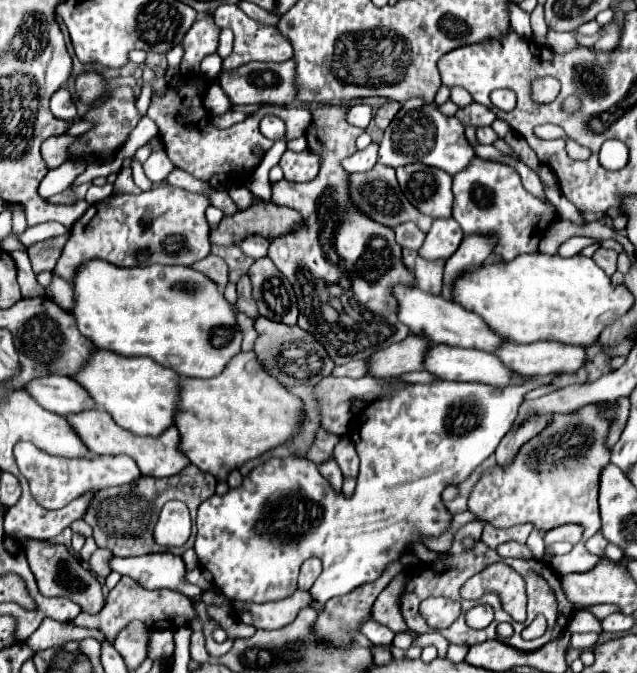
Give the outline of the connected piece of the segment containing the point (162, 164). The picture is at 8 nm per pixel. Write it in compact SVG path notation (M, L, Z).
M163 148L155 150L147 160L142 164L145 176L151 180L151 182L159 182L159 180L165 180L173 170L175 170L175 164L167 158L167 154Z

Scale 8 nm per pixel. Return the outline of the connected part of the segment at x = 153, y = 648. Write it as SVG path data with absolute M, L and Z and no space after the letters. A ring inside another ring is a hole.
M153 630L149 640L149 656L173 656L173 634L171 630Z

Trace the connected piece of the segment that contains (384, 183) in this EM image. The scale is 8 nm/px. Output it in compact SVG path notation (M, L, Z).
M375 164L369 172L349 174L349 196L353 198L353 204L357 204L361 212L365 212L365 216L369 216L371 220L377 220L379 224L385 224L387 228L397 228L397 224L403 224L403 222L415 222L423 232L427 232L433 224L431 216L417 212L417 208L413 208L413 204L403 196L395 178L395 170L389 166Z

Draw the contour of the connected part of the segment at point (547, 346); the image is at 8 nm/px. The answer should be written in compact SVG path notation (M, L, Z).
M507 340L501 346L503 348L497 348L495 356L507 368L513 368L513 372L521 372L523 376L569 374L577 372L587 362L585 348L561 342L517 344Z

